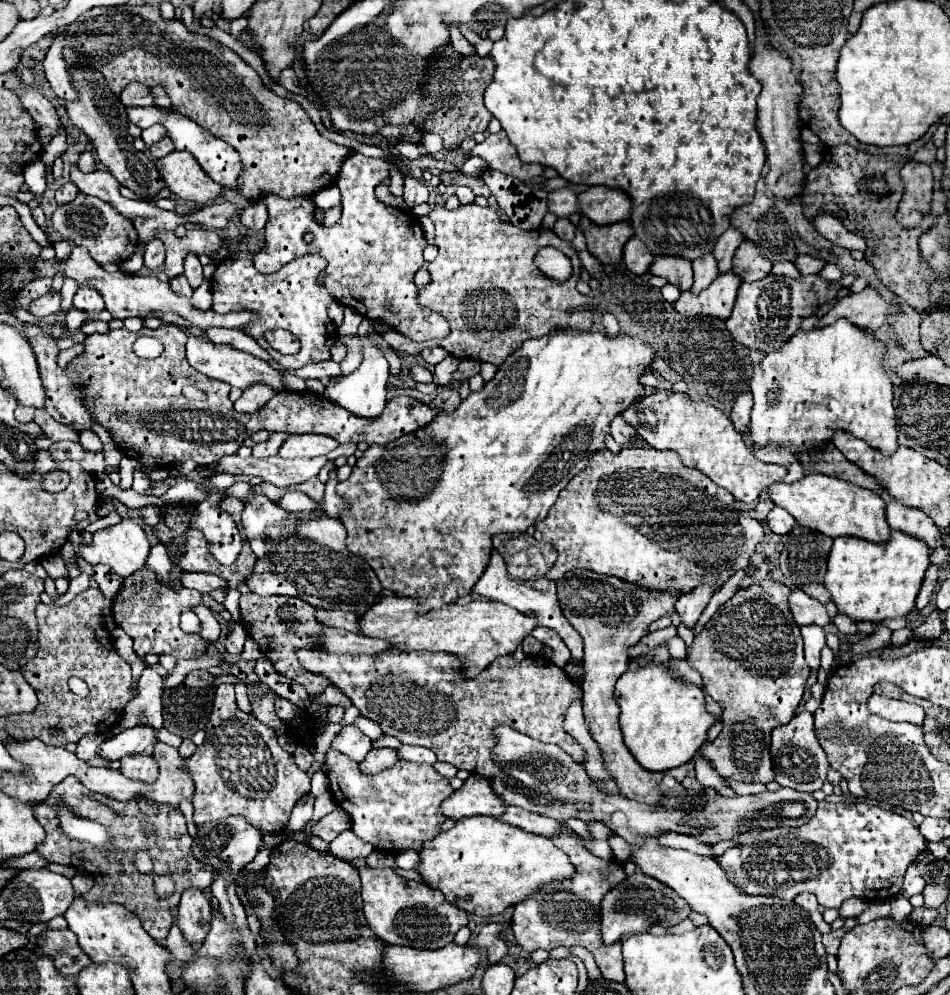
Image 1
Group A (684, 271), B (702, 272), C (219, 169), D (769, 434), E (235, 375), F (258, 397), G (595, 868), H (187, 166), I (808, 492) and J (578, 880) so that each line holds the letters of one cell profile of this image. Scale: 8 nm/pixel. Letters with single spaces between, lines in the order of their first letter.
A
B
C
D
E
F
G J
H
I

